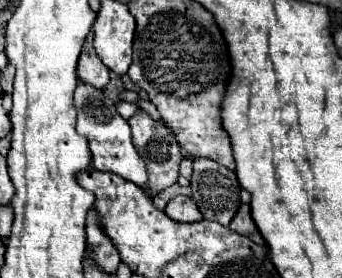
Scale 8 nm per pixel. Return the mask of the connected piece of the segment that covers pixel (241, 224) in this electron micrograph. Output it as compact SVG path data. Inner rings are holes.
M241 205L241 207L239 207L239 211L237 211L237 215L233 217L229 229L233 229L235 233L245 235L245 237L249 237L251 241L259 243L259 231L257 231L257 227L255 227L255 223L253 223L253 219L251 219L249 205Z

